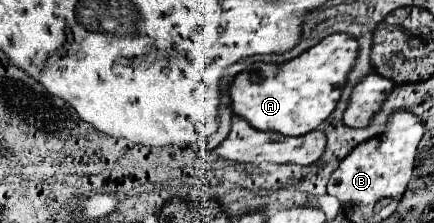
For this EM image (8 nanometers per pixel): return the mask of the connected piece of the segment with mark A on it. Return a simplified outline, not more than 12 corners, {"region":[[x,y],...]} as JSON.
{"region":[[357,40],[233,78],[233,112],[299,136],[335,108]]}

